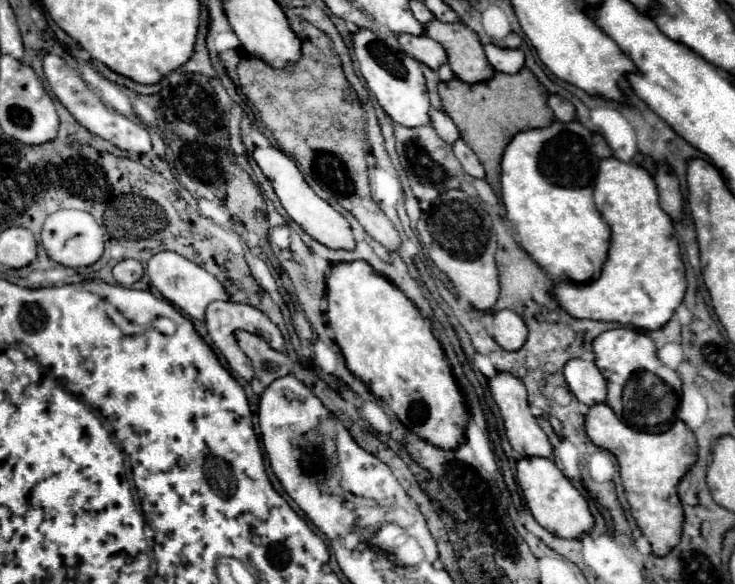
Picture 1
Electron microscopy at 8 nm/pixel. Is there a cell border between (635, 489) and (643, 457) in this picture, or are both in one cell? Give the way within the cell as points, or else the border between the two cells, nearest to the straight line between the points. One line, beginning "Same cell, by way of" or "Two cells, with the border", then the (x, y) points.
Same cell, by way of (633, 473)

